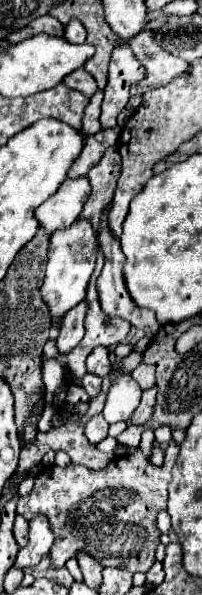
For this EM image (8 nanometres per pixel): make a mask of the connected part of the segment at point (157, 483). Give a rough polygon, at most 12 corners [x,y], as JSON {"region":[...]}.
{"region":[[179,445],[45,467],[19,499],[49,557],[147,573]]}

